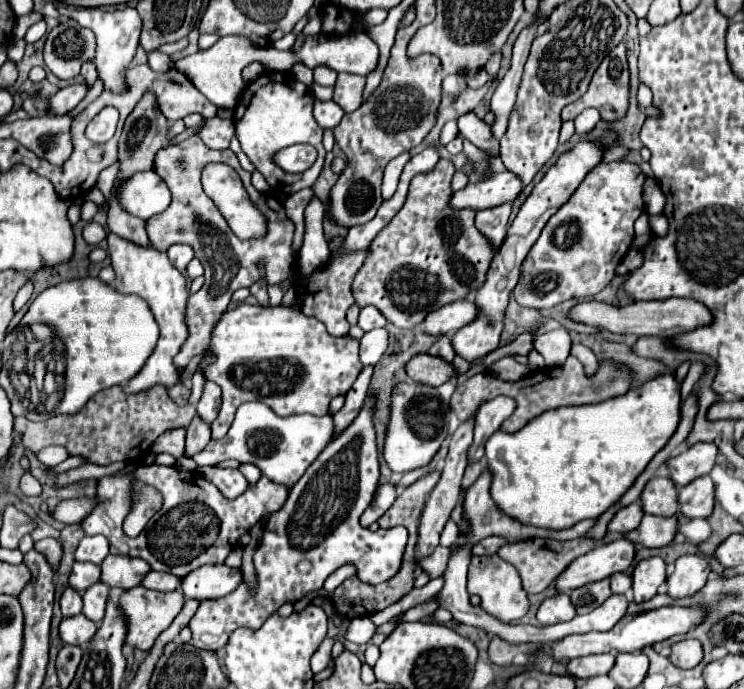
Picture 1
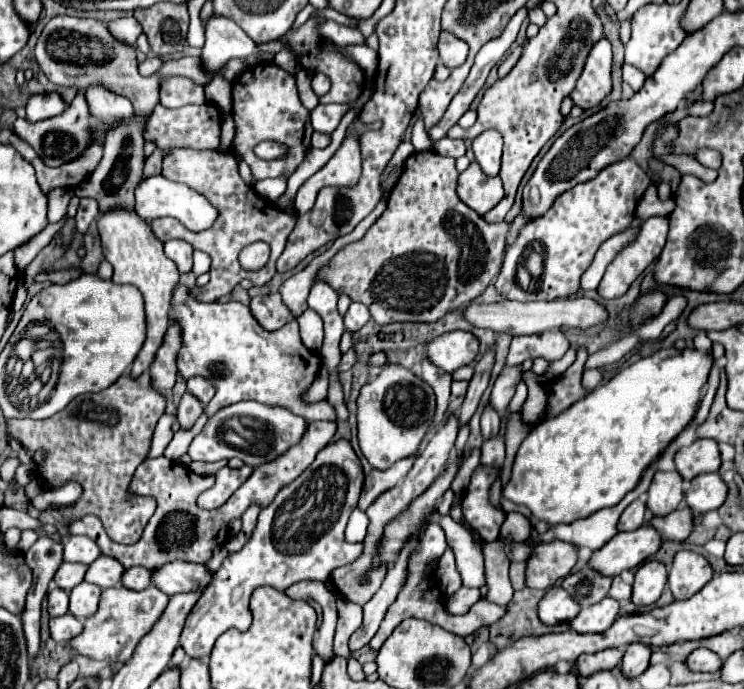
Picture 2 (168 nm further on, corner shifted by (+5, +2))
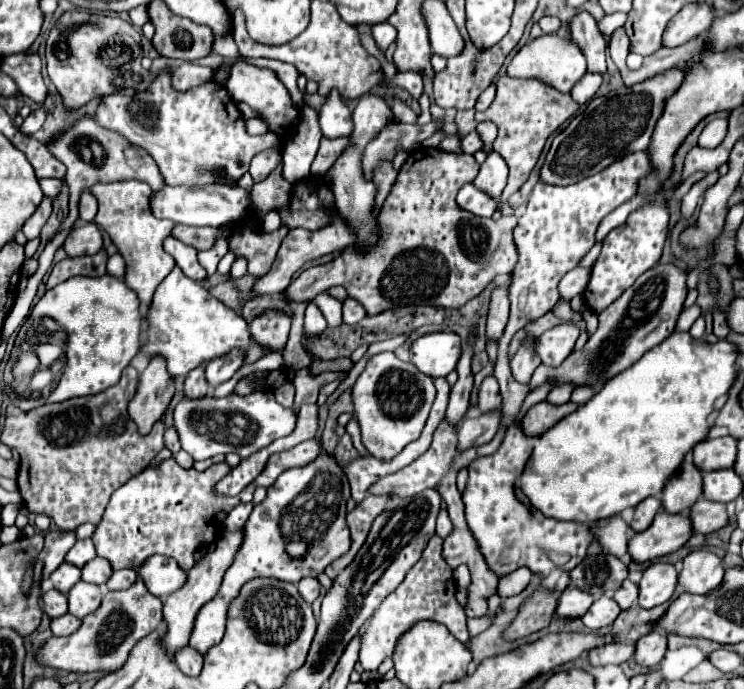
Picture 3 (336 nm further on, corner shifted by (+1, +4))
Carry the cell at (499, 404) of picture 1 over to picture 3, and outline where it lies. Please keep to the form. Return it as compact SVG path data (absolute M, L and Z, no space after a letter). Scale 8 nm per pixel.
M520 347L518 353L516 353L516 355L512 357L512 361L510 361L512 377L514 377L518 383L530 383L532 373L534 373L534 369L536 369L538 365L540 365L538 355L536 355L532 349Z

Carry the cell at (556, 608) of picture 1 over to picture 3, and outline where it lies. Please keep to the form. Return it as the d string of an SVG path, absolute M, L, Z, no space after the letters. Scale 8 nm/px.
M568 585L562 595L558 597L558 605L556 605L556 615L558 617L566 617L566 619L574 619L574 617L582 617L590 605L594 603L592 595L586 595L582 591L578 591L578 587Z

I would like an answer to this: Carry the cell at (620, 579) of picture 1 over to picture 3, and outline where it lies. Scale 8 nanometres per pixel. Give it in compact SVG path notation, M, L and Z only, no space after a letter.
M624 579L622 587L614 593L614 601L622 607L622 609L628 609L636 603L638 599L638 585L634 585L630 579Z

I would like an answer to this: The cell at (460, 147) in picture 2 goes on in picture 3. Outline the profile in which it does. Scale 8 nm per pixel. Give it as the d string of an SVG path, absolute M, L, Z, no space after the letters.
M472 131L470 135L462 137L460 139L460 149L462 149L462 153L470 153L470 155L474 155L476 151L480 151L482 149L482 141L480 141L478 133Z

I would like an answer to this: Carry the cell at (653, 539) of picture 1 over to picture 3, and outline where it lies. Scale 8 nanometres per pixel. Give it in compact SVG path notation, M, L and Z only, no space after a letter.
M700 499L692 505L692 529L694 533L712 533L722 529L728 523L726 505L724 503L712 503L706 499Z

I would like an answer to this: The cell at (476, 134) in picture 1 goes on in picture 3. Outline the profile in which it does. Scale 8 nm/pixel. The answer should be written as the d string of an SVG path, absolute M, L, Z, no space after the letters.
M490 151L486 161L480 165L474 185L478 189L490 193L490 197L498 199L498 195L502 193L502 187L506 187L506 177L508 177L508 167L506 167L502 155L496 151Z

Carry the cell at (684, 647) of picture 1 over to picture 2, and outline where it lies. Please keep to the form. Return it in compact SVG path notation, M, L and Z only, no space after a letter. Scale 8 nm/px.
M696 649L688 659L686 659L688 667L692 671L708 671L708 673L716 673L722 667L722 659L708 649Z

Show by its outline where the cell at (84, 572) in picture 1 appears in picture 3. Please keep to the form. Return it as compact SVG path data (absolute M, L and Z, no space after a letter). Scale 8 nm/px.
M62 563L50 575L50 581L54 583L54 589L58 589L62 593L68 593L80 581L80 575L82 575L82 569L80 567L74 567L72 563Z

